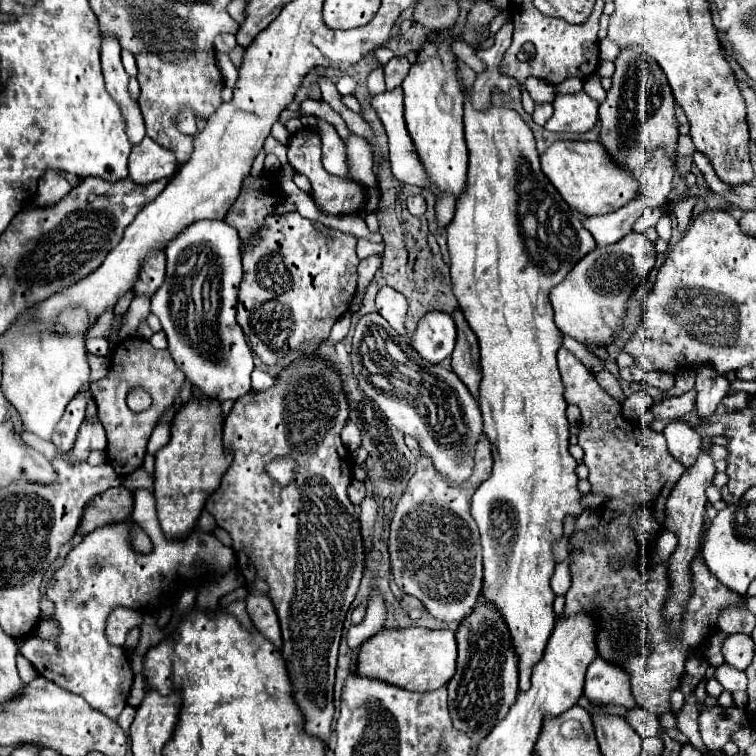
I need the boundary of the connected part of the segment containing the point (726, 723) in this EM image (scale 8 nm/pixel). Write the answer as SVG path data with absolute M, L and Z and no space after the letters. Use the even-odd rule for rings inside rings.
M713 706L713 708L705 708L699 714L697 722L703 742L713 750L721 750L723 744L729 742L731 734L739 728L741 720L745 720L745 712L739 710L737 706L733 708Z

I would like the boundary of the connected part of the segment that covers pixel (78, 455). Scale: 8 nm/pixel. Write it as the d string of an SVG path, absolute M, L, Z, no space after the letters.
M83 422L81 430L77 434L75 446L73 450L69 450L69 454L65 454L65 458L69 462L85 462L91 450L97 448L105 448L107 440L105 440L105 430L101 426L101 422Z

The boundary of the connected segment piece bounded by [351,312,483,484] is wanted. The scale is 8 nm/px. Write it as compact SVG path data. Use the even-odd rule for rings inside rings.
M379 312L359 318L351 344L351 364L359 388L383 410L393 426L421 444L423 454L433 460L449 484L459 484L471 476L475 442L483 432L481 410L451 370L425 362ZM431 418L433 426L429 426Z

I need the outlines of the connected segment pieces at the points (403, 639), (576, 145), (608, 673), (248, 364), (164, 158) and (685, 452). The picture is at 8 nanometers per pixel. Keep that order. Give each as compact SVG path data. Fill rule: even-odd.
M419 626L379 630L375 636L361 644L357 670L361 676L377 678L405 690L429 692L445 686L455 674L457 640L453 630L429 630Z
M557 140L541 154L541 170L553 182L555 190L563 200L577 212L585 216L607 214L619 210L639 194L641 180L627 170L617 168L605 148L599 142L577 142L577 140Z
M595 658L587 668L583 696L599 706L607 706L607 704L617 704L625 708L637 706L631 694L631 684L627 674L621 668L603 662L601 658Z
M201 220L193 226L185 228L165 250L167 256L167 276L163 286L151 298L151 312L161 320L163 332L169 340L169 352L177 362L177 368L183 370L187 380L201 388L201 392L209 398L219 400L237 400L251 390L251 372L253 372L253 352L245 340L241 326L235 320L235 306L237 306L237 290L241 284L241 254L239 254L241 238L233 226L225 222L209 222ZM205 274L219 274L219 292L205 294ZM193 294L201 294L199 304L195 302Z
M143 138L133 146L129 156L129 180L135 184L151 184L175 172L175 156L171 150L159 146L151 138Z
M669 422L663 434L667 438L669 454L673 454L673 458L677 458L683 466L691 466L699 454L699 434L685 422Z

